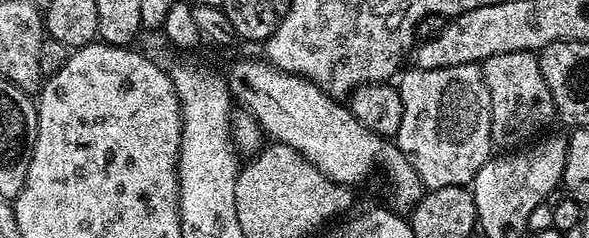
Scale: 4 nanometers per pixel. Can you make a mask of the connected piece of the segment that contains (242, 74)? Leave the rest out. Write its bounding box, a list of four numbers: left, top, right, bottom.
[227,58,423,210]

